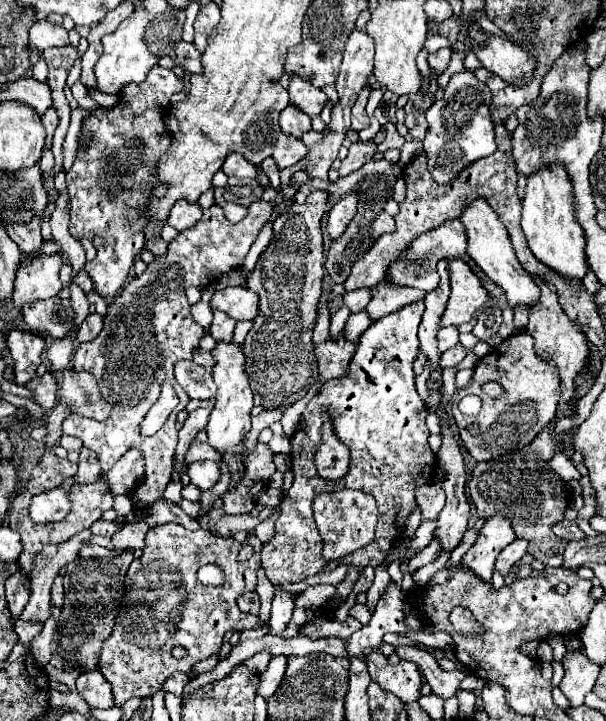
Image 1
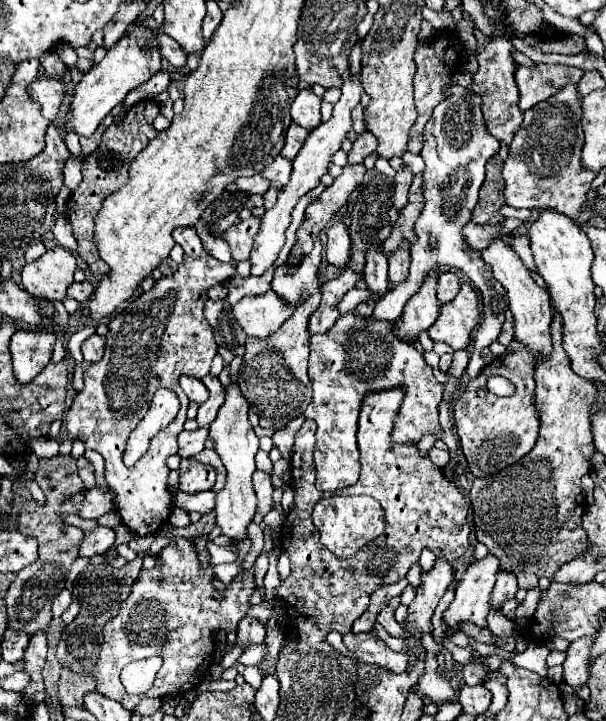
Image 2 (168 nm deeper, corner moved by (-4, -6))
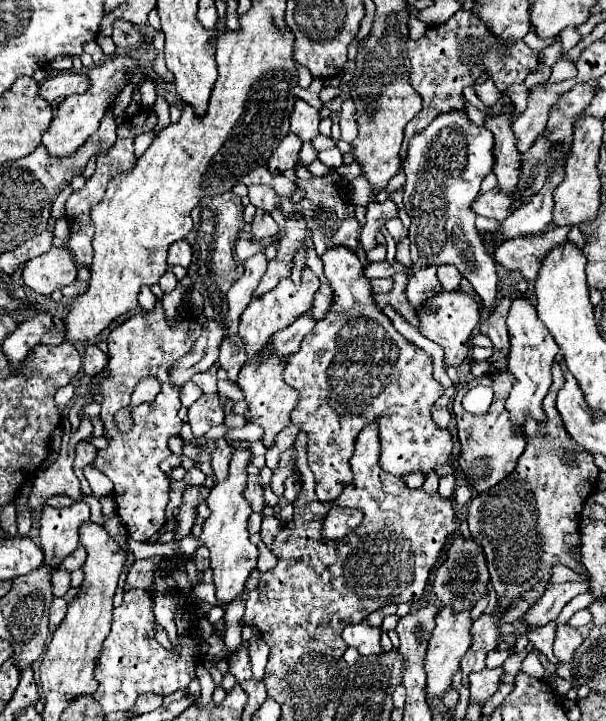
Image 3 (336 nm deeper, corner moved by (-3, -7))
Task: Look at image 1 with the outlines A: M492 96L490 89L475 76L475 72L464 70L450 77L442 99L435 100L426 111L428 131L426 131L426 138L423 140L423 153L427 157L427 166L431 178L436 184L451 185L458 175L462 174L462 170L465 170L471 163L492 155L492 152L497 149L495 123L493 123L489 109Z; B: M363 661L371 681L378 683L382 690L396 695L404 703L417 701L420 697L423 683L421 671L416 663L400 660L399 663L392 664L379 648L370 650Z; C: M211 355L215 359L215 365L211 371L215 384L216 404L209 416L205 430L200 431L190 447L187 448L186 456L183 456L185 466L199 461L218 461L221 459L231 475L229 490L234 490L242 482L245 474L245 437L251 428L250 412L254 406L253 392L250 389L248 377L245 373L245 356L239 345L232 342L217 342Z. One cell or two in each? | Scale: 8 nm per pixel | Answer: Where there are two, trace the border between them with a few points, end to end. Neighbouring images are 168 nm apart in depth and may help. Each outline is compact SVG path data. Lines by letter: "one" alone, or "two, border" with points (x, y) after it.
A: one
B: one
C: two, border (205, 429), (206, 441), (220, 458)

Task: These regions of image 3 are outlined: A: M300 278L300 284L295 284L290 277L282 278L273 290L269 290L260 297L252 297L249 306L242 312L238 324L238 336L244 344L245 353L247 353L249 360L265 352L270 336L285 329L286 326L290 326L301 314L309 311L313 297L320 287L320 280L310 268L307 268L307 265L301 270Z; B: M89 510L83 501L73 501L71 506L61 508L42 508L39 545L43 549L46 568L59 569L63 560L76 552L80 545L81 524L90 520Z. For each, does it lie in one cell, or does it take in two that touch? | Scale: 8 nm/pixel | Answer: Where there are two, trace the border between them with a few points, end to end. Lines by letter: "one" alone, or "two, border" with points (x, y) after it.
A: one
B: one

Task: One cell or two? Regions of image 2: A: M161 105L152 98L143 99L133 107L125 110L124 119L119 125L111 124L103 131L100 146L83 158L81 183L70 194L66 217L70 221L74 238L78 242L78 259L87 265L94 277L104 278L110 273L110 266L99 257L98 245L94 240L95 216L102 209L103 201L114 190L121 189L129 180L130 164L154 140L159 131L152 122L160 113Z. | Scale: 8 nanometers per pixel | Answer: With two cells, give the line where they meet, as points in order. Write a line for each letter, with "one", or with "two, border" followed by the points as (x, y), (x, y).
A: one

